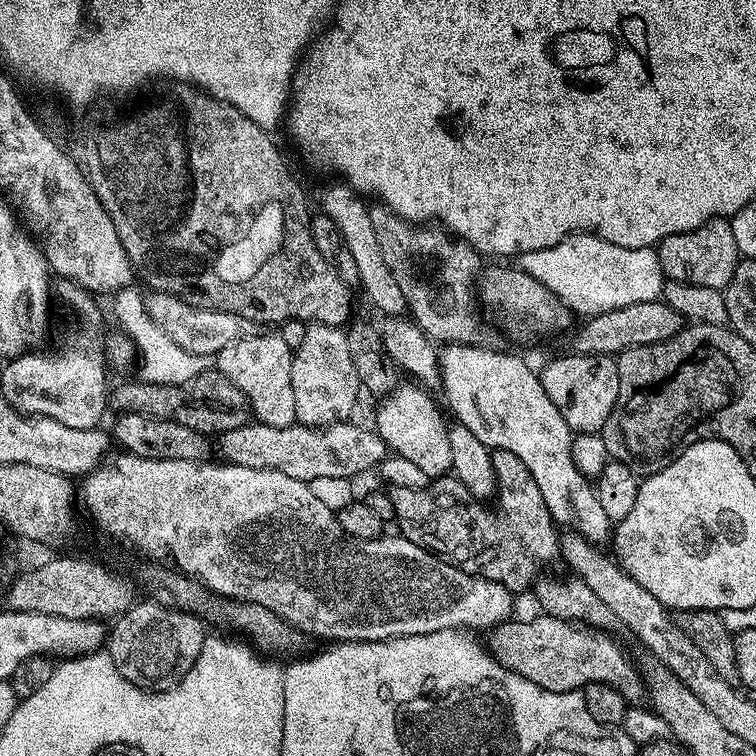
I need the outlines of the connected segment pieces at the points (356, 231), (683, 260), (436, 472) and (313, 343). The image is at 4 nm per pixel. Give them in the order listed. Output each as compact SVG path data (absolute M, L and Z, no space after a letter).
M336 182L320 196L320 208L337 223L346 240L350 253L358 266L359 287L364 287L366 295L372 299L372 304L385 317L404 316L408 303L398 286L394 274L390 274L390 266L386 266L386 257L382 255L382 246L378 246L378 234L374 234L374 222L370 222L369 205L358 195L356 189L348 187L347 183Z
M727 219L711 220L689 232L674 234L670 238L660 241L658 245L660 265L668 280L677 280L683 284L697 284L707 288L725 289L734 278L734 270L742 259L738 250L738 242L734 242L734 230Z
M402 382L389 396L381 399L376 414L376 431L397 456L409 458L425 471L429 479L436 480L452 469L453 450L450 447L449 423L425 387L417 383Z
M315 322L307 325L302 346L293 351L294 401L296 419L301 425L323 428L325 425L347 421L356 408L356 399L362 396L362 385L354 370L354 358L350 358L348 333L343 327L335 328Z

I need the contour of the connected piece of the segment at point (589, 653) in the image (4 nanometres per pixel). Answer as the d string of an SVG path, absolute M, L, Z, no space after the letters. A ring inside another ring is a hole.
M547 614L539 615L533 620L509 618L491 629L489 636L492 637L486 640L486 644L502 667L509 668L511 672L542 686L544 690L574 692L587 688L589 684L605 684L614 686L614 690L618 690L618 694L622 694L622 698L626 698L629 705L640 706L645 703L646 681L641 669L636 669L635 662L628 657L627 650L612 637L611 631L590 628L587 624L577 624L575 620L563 620Z

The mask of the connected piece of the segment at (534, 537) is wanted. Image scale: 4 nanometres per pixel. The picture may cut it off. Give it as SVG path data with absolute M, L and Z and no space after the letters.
M495 449L492 453L492 461L494 462L494 474L496 475L496 486L498 489L498 501L500 500L500 509L497 512L491 512L488 506L476 506L480 508L440 508L440 488L439 483L429 483L426 488L392 488L390 495L394 502L394 521L395 527L398 526L399 535L405 536L410 542L414 542L418 546L428 549L429 552L435 552L437 556L453 563L457 568L464 572L468 572L471 576L481 576L487 580L498 582L502 586L506 586L512 593L520 594L523 588L531 589L535 585L540 572L552 559L559 557L561 533L558 531L558 525L553 520L550 510L546 506L546 498L542 498L542 490L538 490L538 482L534 482L534 474L530 474L530 470L526 470L526 462L522 462L522 458L518 458L518 454L510 454L510 450Z

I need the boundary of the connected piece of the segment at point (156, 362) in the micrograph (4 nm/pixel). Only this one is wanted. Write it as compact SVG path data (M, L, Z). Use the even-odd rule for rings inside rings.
M129 286L115 293L116 320L121 324L123 335L127 336L136 346L138 353L138 368L140 364L139 379L146 384L181 384L198 374L209 371L213 367L214 360L211 356L202 354L190 354L154 322L154 318L146 310L144 301L145 293L139 292L136 286Z

